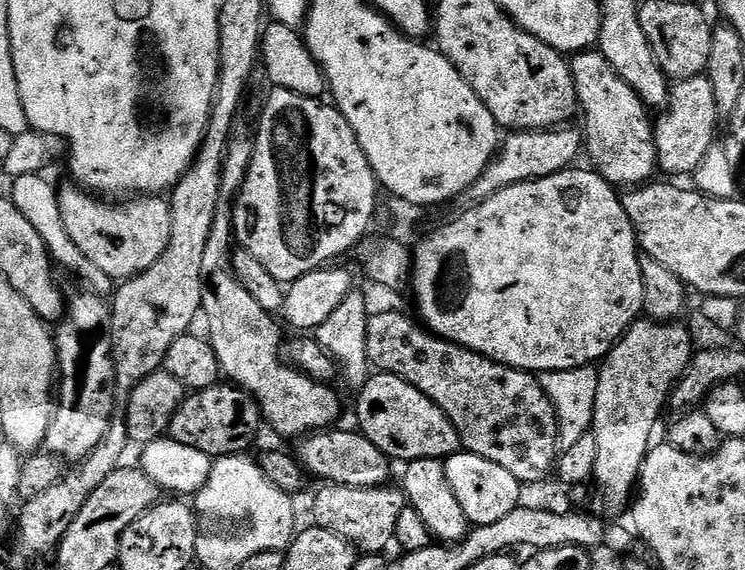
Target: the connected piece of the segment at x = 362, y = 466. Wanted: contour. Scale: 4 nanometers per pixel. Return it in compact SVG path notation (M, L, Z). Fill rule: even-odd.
M321 430L309 434L299 441L294 455L300 461L300 467L309 477L317 476L320 482L345 484L355 488L378 488L389 483L389 457L384 455L378 446L374 446L359 431L336 432Z

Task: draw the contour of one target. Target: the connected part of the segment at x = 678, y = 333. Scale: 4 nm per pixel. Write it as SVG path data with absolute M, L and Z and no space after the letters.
M640 318L617 340L599 365L597 401L594 402L590 433L597 443L594 483L600 487L600 496L610 507L620 508L629 503L640 479L640 467L653 443L656 419L676 379L687 368L689 371L693 360L692 336L680 322Z

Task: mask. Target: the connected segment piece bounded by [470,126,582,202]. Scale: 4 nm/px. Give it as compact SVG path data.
M561 126L551 130L516 130L503 141L484 173L475 180L470 189L473 201L490 198L498 190L521 184L527 180L546 178L555 172L562 172L577 163L576 155L582 152L582 136L572 126Z

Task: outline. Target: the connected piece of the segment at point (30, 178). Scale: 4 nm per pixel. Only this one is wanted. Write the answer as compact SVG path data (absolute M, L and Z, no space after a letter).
M41 173L20 175L13 179L12 191L10 197L17 210L25 214L29 219L30 224L38 230L38 234L42 235L43 241L46 242L49 255L55 260L57 265L62 264L64 267L73 270L87 284L87 289L103 298L111 297L115 293L116 282L99 270L94 262L90 262L82 250L74 244L69 236L69 232L65 228L65 223L62 222L59 193L57 189L46 180Z

